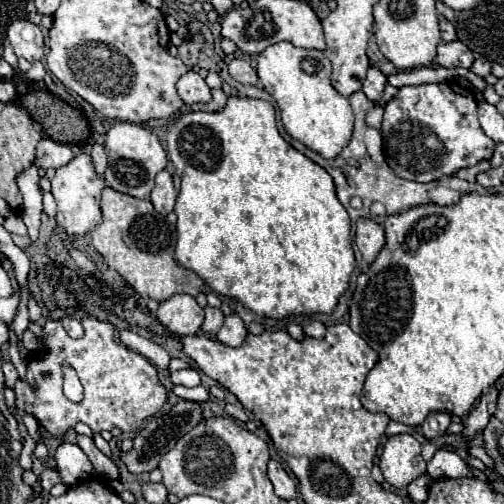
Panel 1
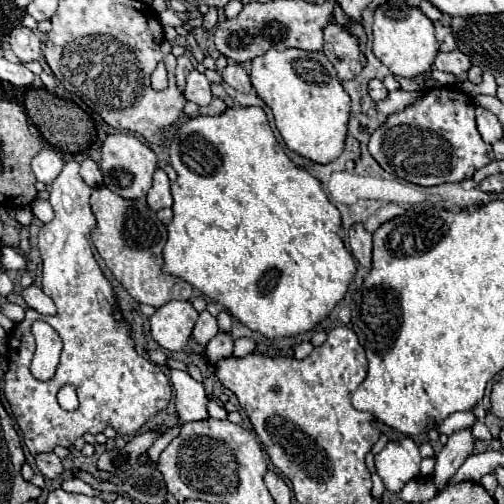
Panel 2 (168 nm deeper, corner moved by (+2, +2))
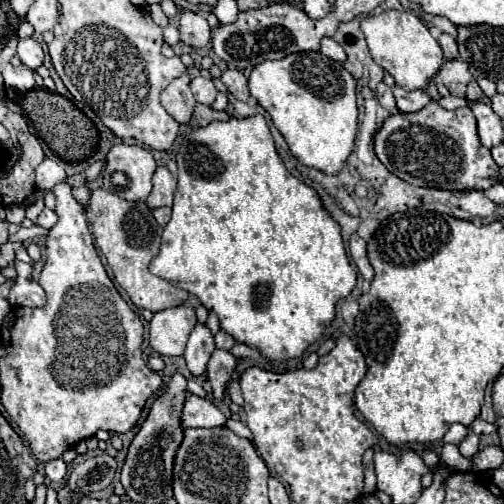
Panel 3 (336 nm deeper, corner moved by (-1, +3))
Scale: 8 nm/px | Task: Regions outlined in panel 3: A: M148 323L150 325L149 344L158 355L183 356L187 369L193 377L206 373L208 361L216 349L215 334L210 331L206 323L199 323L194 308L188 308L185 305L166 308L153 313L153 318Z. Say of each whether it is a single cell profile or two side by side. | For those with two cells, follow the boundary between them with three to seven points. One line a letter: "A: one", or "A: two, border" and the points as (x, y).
A: two, border (198, 323), (192, 328), (187, 338), (183, 355)

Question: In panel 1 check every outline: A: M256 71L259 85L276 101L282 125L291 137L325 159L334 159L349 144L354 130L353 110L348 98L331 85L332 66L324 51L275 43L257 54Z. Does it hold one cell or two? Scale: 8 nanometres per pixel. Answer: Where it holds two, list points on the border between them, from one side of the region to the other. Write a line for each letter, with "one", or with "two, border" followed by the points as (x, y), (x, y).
A: one

